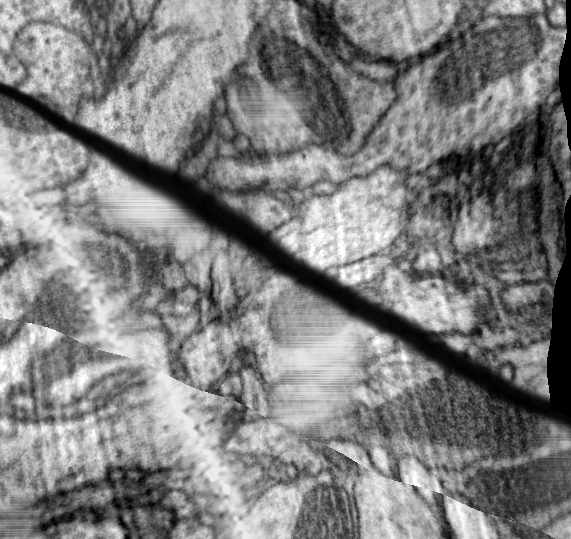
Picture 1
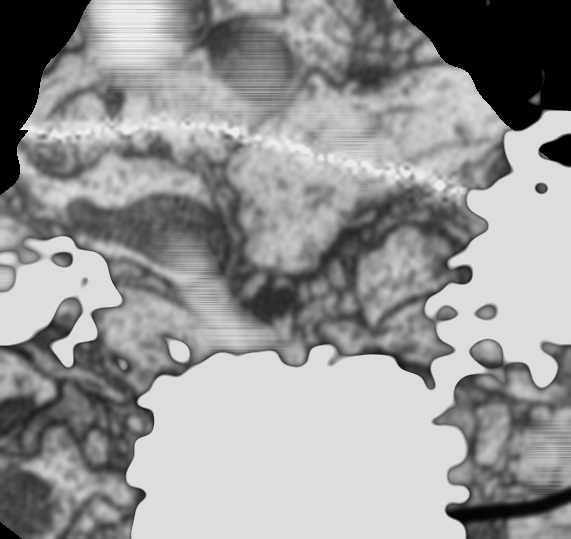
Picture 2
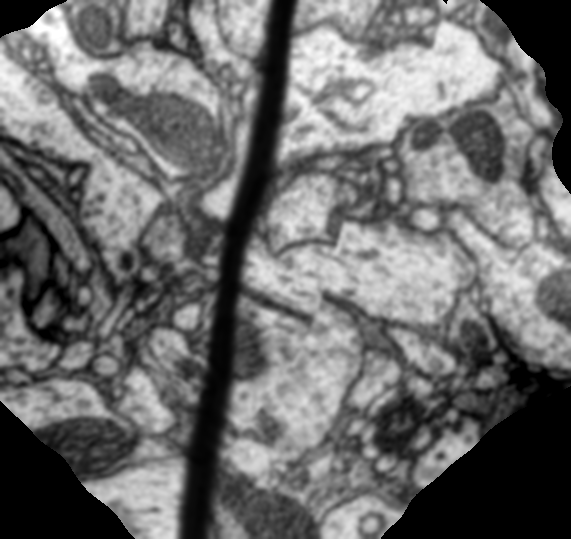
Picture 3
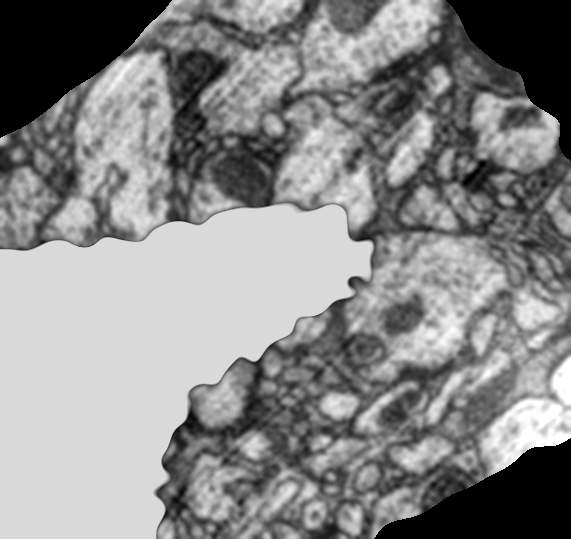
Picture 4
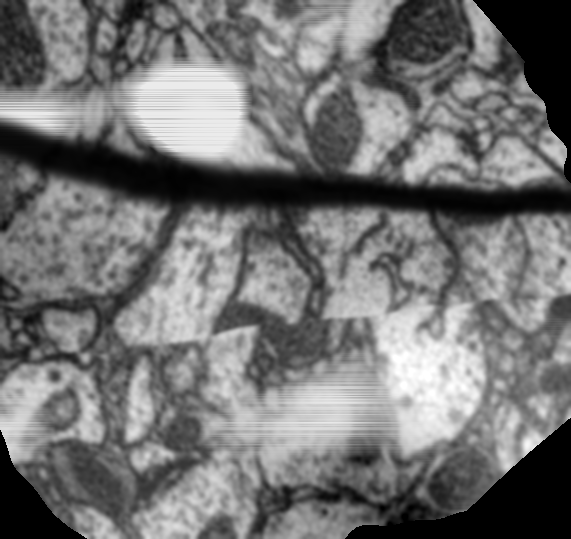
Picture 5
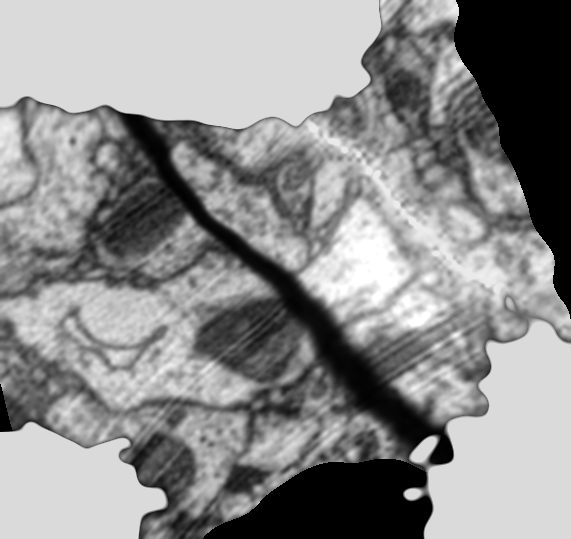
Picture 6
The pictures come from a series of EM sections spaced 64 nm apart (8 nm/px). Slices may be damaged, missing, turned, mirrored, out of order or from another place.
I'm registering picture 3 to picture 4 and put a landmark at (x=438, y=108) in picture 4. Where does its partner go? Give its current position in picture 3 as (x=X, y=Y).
(x=471, y=377)

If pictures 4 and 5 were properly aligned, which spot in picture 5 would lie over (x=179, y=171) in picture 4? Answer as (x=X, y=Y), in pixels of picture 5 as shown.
(x=360, y=325)

